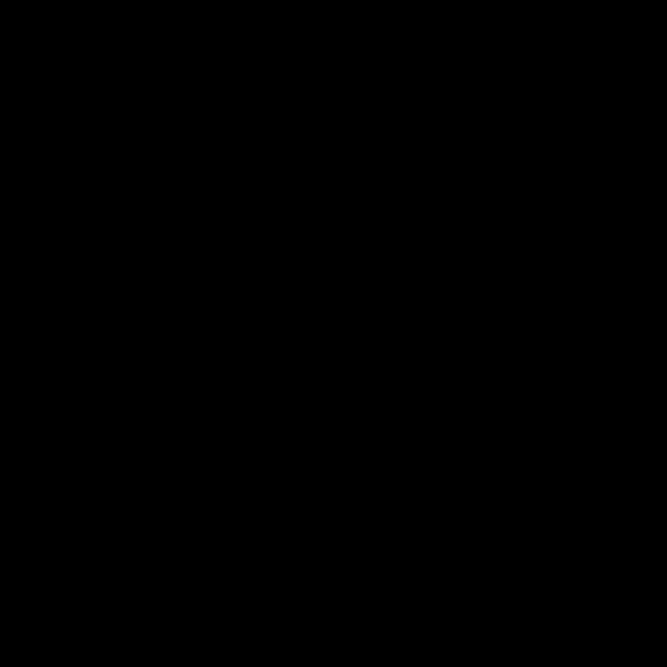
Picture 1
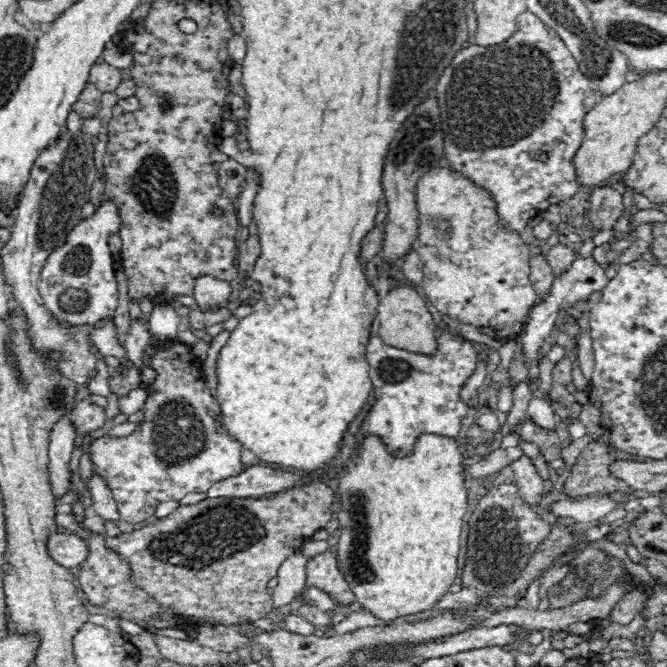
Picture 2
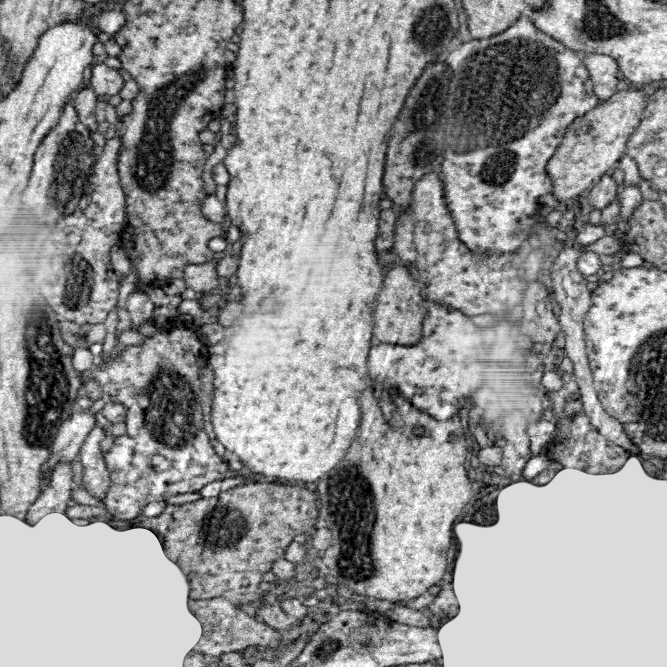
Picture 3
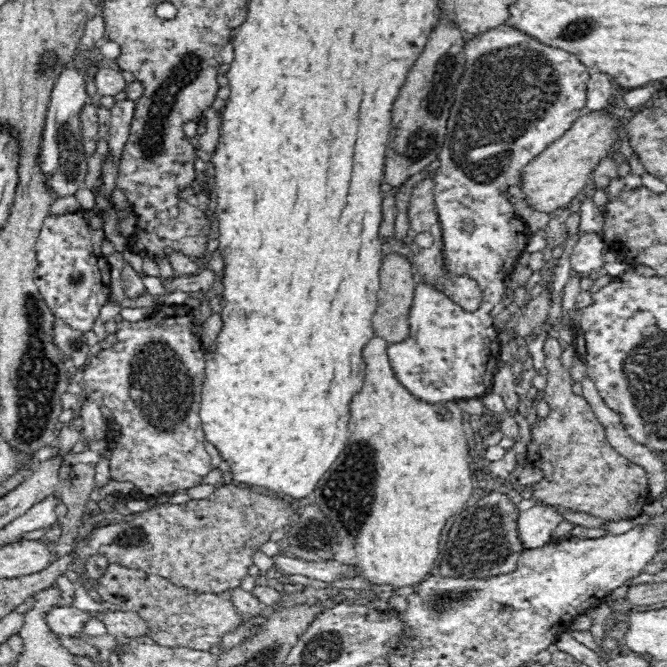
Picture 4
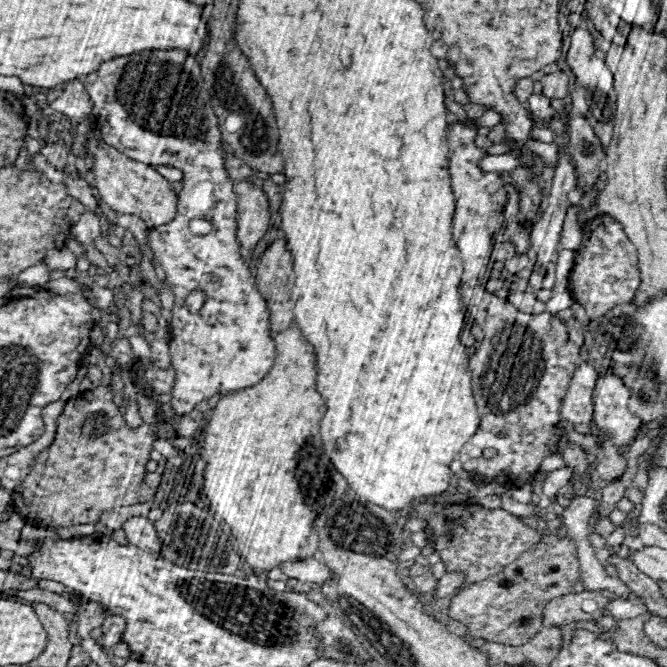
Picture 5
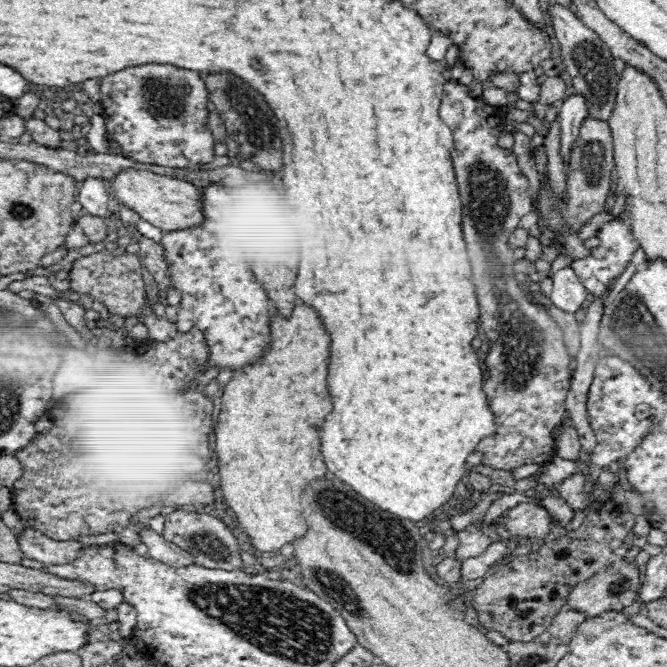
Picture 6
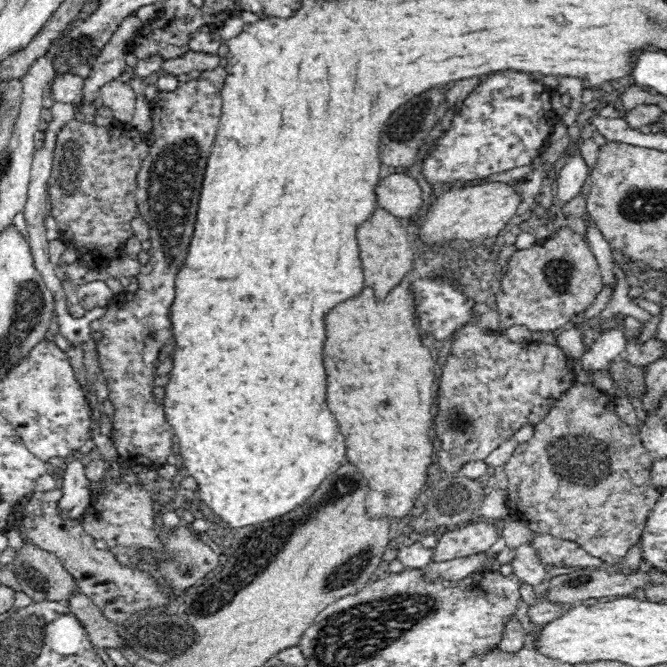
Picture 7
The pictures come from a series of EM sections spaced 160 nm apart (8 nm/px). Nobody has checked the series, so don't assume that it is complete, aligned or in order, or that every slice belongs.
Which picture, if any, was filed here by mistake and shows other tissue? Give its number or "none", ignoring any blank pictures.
none

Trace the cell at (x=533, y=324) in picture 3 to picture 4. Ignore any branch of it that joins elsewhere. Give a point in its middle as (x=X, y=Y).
(x=581, y=471)

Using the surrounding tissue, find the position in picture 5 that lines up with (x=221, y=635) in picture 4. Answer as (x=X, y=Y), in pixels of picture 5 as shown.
(x=445, y=635)

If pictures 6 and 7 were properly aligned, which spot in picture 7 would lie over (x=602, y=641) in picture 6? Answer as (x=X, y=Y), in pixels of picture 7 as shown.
(x=64, y=641)

